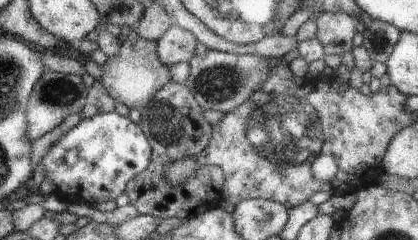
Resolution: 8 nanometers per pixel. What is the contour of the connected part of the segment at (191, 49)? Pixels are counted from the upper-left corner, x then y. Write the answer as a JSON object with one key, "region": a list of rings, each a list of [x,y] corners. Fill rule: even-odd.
{"region":[[[173,25],[156,42],[158,57],[168,67],[177,62],[187,64],[194,57],[197,44],[197,37],[191,31]]]}

